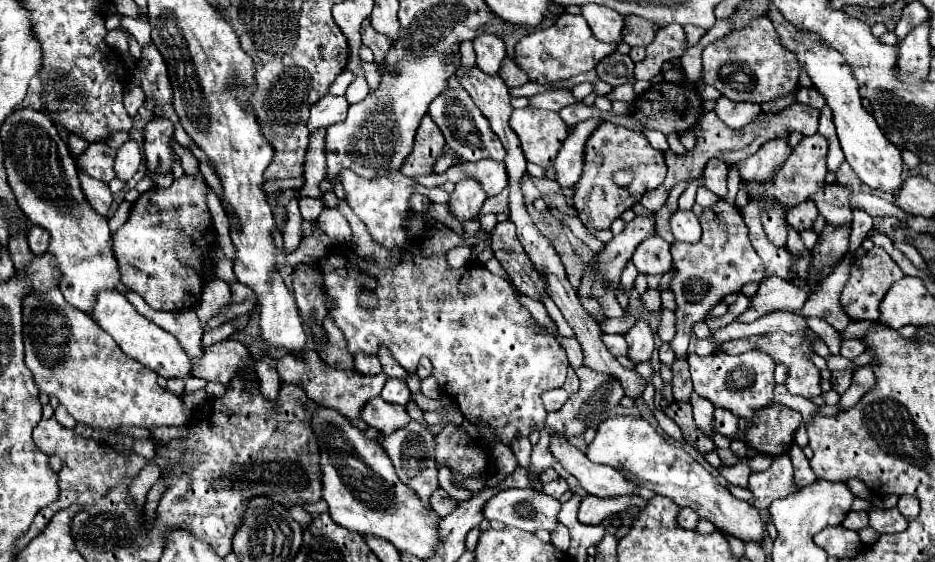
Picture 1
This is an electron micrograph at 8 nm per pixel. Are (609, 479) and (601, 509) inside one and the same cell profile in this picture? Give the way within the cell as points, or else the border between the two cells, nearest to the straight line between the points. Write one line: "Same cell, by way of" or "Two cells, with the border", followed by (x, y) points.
Two cells, with the border (588, 495), (598, 496), (599, 498), (604, 499), (639, 496)

